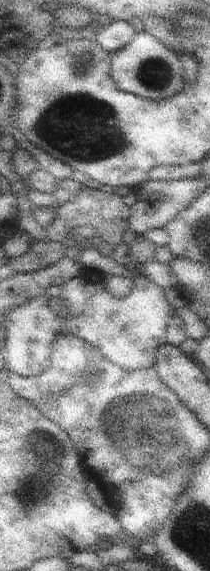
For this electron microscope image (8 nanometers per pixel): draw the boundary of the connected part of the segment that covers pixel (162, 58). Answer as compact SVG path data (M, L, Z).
M142 31L123 46L111 58L111 77L115 85L124 92L147 98L150 100L164 100L175 97L183 91L183 65L181 59L153 34Z

